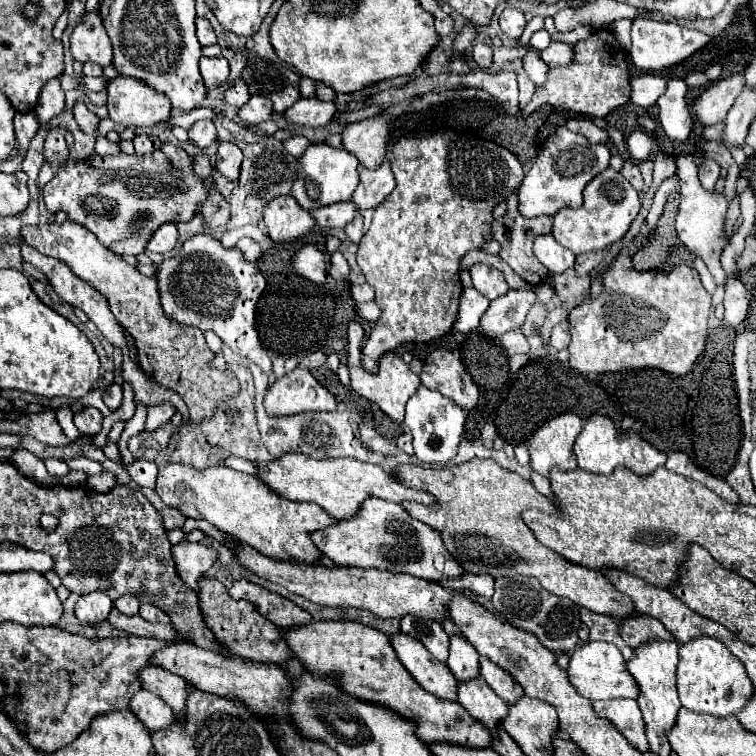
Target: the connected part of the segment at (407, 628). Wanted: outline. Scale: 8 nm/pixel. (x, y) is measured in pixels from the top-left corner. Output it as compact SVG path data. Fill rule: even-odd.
M406 616L402 618L402 632L408 636L414 636L416 640L420 640L426 650L440 662L448 660L448 648L450 648L450 638L444 632L442 624L438 622L426 622L426 620L418 620L414 616Z

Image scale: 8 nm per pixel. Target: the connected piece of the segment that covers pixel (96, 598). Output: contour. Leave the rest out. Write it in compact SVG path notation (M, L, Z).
M102 592L80 596L80 600L76 602L76 618L82 624L100 624L108 618L110 610L112 610L112 600Z

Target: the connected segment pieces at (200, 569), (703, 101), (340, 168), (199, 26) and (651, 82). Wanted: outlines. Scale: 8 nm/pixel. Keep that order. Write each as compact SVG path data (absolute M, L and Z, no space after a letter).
M180 542L172 548L178 576L198 592L198 580L212 568L212 564L218 560L218 552L214 548L194 544L194 542Z
M734 74L730 78L712 82L712 86L692 102L694 118L702 126L712 126L722 122L742 90L744 90L742 74Z
M322 142L312 144L304 152L304 156L298 160L298 172L294 176L292 196L308 212L314 212L318 208L350 200L356 186L358 186L356 166L358 166L358 160L352 154L346 154L346 150L330 148L330 146L322 144Z
M196 18L196 36L198 36L198 40L200 40L202 46L216 44L214 28L212 28L212 24L206 18Z
M642 74L630 80L632 86L632 102L636 106L648 108L652 104L656 104L658 96L662 94L662 90L666 88L666 78L656 76L656 74Z

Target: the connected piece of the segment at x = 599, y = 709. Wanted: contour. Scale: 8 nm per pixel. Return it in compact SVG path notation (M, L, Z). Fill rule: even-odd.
M604 700L594 702L594 712L600 718L610 720L616 730L640 752L648 750L648 740L644 734L644 720L636 700Z

